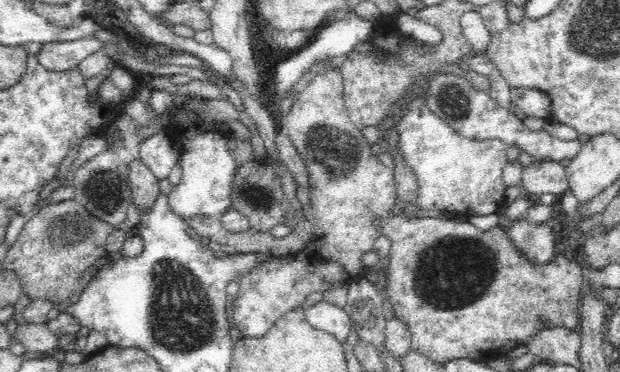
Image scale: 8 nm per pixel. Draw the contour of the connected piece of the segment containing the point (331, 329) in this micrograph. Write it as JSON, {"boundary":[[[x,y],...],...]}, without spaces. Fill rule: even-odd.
{"boundary":[[[322,300],[305,310],[306,320],[314,328],[334,335],[338,341],[350,338],[352,325],[345,309]]]}

